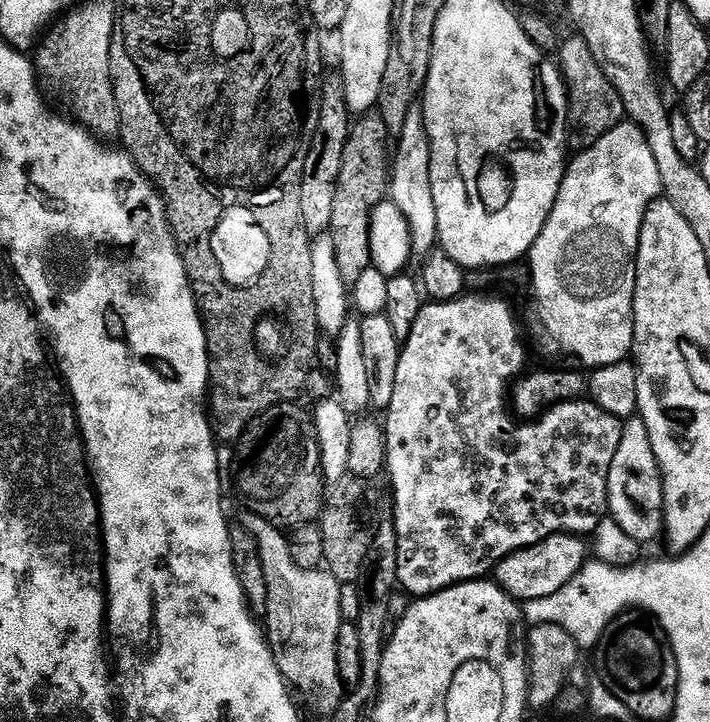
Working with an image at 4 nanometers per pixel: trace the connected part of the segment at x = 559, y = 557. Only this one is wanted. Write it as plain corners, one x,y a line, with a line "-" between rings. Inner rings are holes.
576,534
551,536
534,546
523,548
521,552
504,557
495,565
495,583
520,602
558,594
558,590
562,590
562,586
566,586
566,582
570,582
570,578
574,578
574,574
578,574
589,559
588,552
580,540
583,539

